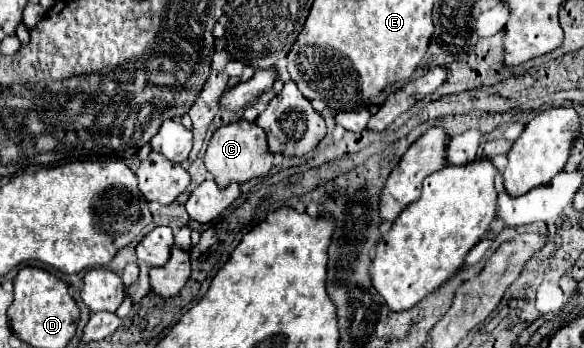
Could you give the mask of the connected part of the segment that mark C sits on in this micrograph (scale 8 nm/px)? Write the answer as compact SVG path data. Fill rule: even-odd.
M238 121L214 131L206 149L206 169L212 173L216 185L226 189L230 183L246 183L250 179L264 177L272 167L272 153L266 147L266 135L256 123Z

